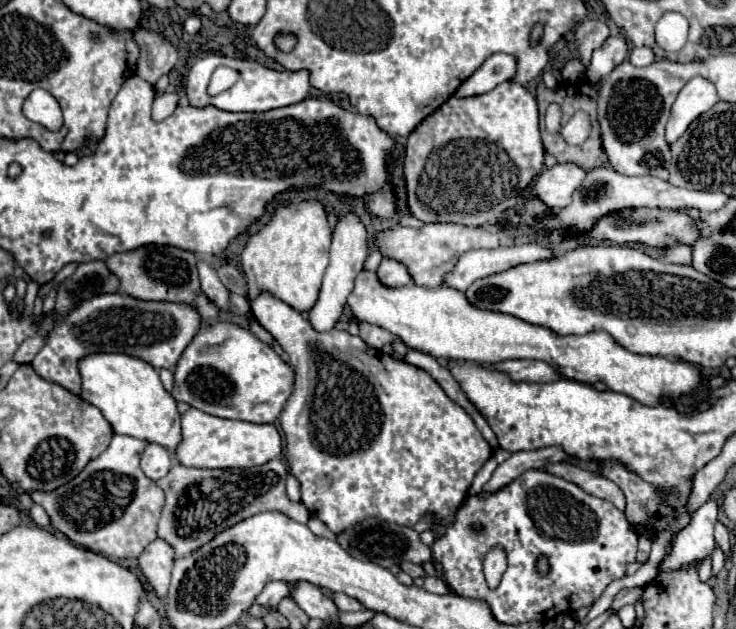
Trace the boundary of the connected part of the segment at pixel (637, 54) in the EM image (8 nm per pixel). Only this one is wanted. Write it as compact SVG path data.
M636 47L636 49L632 49L632 55L630 55L630 63L632 65L646 67L646 65L650 65L654 61L656 61L656 57L654 57L650 47Z

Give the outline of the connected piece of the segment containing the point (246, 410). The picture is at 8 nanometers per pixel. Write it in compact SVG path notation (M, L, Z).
M216 321L204 325L174 371L172 397L204 413L250 423L274 423L294 387L294 369L246 327Z

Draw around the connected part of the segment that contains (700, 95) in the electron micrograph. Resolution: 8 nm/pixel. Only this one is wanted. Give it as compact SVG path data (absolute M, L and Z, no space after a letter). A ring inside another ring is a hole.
M692 77L672 105L672 115L666 125L666 141L674 143L698 115L710 111L718 101L716 87L708 79Z

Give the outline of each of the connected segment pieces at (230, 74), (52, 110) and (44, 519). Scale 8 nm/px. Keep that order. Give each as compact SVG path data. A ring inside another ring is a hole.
M218 69L218 71L214 71L214 73L212 73L210 87L208 87L208 93L210 93L210 95L216 95L216 93L232 87L238 77L240 77L240 73L234 71L234 69Z
M32 91L28 99L24 101L24 115L30 121L36 121L48 129L60 129L62 127L62 111L56 99L48 91Z
M34 503L28 513L30 513L30 517L32 517L32 521L34 521L36 525L40 525L40 527L48 527L48 525L50 525L50 519L48 519L46 511L44 511L40 505Z

